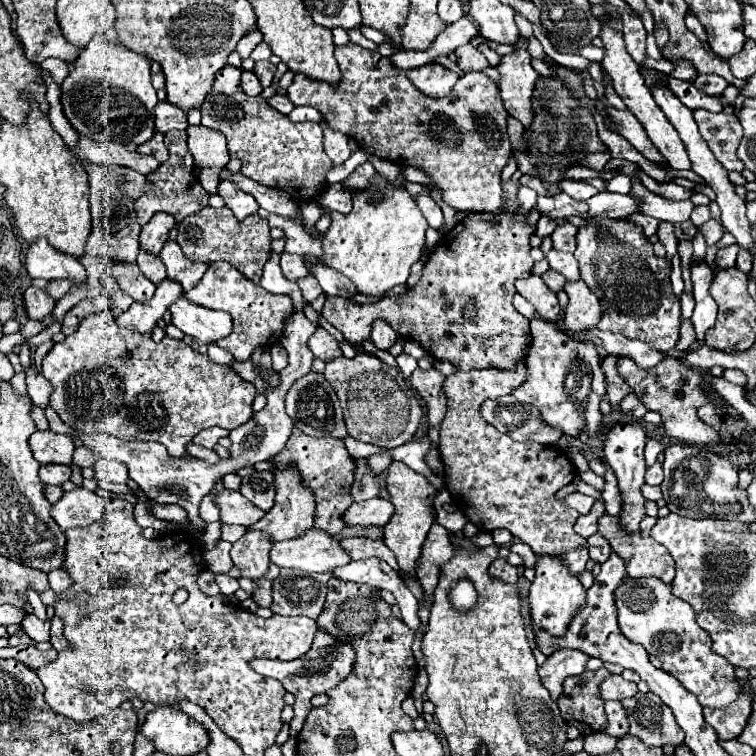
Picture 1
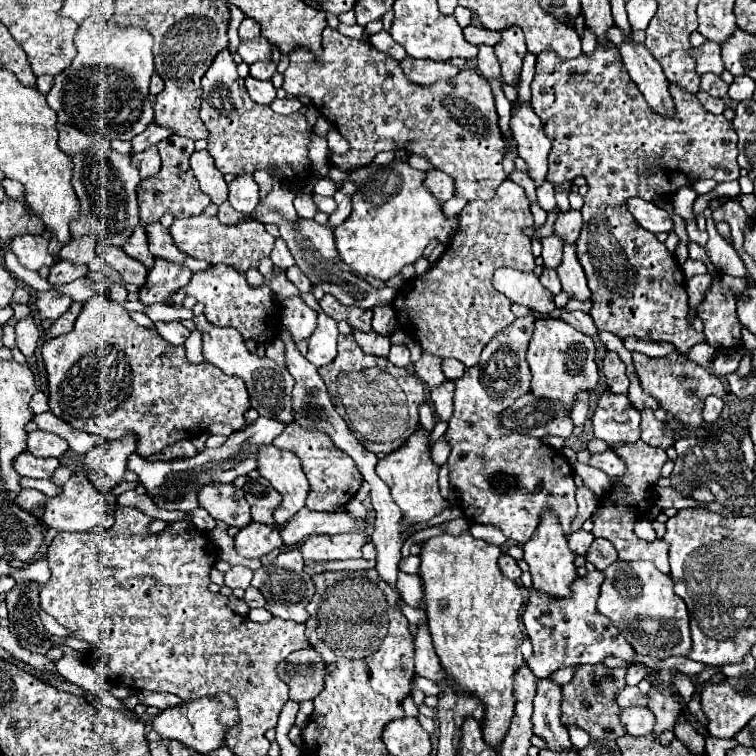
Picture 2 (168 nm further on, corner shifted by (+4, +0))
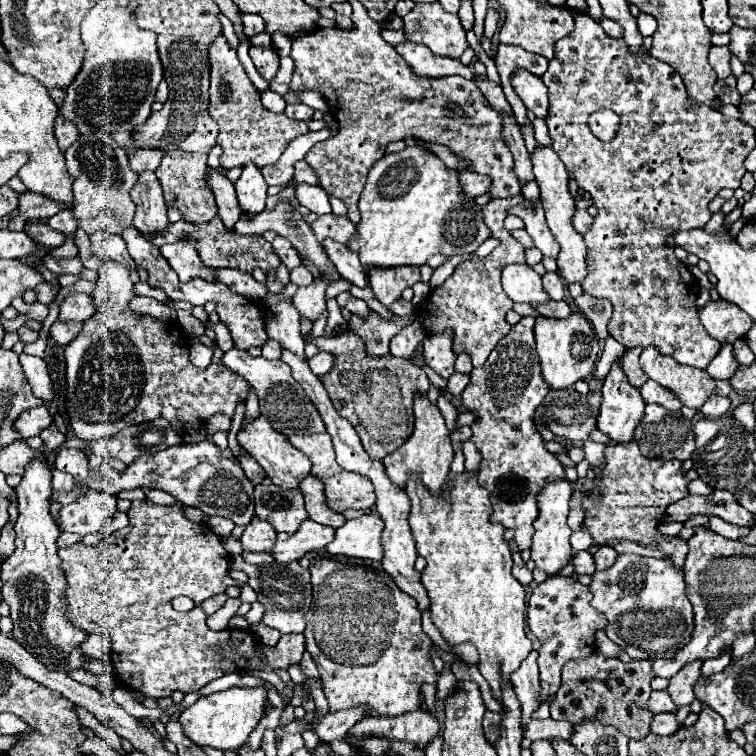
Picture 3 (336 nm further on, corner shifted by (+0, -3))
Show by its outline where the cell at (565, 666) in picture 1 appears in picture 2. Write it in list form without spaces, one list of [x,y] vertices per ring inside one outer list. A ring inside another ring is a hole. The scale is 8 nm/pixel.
[[[539,680],[537,696],[535,696],[535,712],[533,712],[533,734],[545,740],[547,750],[565,752],[573,750],[573,744],[567,736],[567,728],[561,724],[559,714],[561,686],[551,680]]]

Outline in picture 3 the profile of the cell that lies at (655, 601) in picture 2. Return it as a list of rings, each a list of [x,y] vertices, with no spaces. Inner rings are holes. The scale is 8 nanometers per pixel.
[[[619,555],[615,565],[607,571],[595,571],[591,581],[593,605],[607,617],[607,637],[617,643],[631,659],[655,661],[659,657],[673,657],[691,641],[693,633],[693,607],[685,595],[683,571],[671,567],[665,559],[653,559],[643,555]]]

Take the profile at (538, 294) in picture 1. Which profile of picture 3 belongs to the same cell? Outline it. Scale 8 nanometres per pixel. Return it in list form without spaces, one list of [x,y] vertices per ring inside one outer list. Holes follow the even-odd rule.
[[[507,265],[503,269],[503,291],[515,303],[547,303],[549,295],[541,285],[541,277],[529,265]]]

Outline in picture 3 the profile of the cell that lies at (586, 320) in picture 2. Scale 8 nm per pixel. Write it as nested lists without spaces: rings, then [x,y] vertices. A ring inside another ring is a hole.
[[[549,301],[545,305],[533,305],[543,317],[555,317],[555,319],[563,319],[571,315],[571,307],[567,301]]]

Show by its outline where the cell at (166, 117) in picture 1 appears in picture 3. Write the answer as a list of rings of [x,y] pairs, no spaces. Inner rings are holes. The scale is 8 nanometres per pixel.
[[[137,149],[135,155],[129,155],[129,165],[133,171],[141,173],[141,171],[155,171],[161,163],[163,151],[161,149]]]

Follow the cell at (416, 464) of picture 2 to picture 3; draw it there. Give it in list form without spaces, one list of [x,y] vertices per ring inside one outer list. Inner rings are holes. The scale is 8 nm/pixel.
[[[419,397],[419,401],[415,401],[413,405],[415,411],[415,431],[413,435],[393,453],[389,453],[383,459],[387,477],[401,489],[405,489],[407,481],[411,479],[411,475],[415,475],[429,491],[431,495],[439,495],[443,489],[443,483],[447,479],[449,473],[449,465],[453,461],[453,447],[451,447],[451,439],[449,439],[449,429],[445,427],[443,415],[439,413],[437,405],[431,405],[427,401],[427,397]]]

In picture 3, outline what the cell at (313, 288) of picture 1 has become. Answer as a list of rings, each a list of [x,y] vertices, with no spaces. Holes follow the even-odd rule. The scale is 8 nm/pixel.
[[[299,265],[299,267],[295,267],[291,271],[291,281],[295,285],[299,285],[299,287],[307,287],[307,285],[313,283],[313,275],[311,275],[311,271],[305,265]]]

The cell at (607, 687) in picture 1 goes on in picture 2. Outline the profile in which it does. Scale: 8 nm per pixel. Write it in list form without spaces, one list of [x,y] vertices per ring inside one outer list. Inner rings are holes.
[[[627,686],[621,692],[617,692],[617,704],[621,708],[647,706],[647,694],[641,694],[641,690],[637,686]]]

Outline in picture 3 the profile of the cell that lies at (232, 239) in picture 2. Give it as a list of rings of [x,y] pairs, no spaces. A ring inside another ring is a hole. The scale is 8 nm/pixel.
[[[213,217],[211,221],[201,223],[201,225],[177,221],[177,223],[171,223],[167,227],[167,231],[163,231],[163,235],[157,235],[153,239],[153,243],[157,247],[167,245],[167,243],[177,243],[177,241],[193,241],[197,245],[201,261],[207,267],[231,267],[231,269],[239,269],[239,271],[247,271],[247,273],[253,273],[253,269],[259,267],[265,273],[269,273],[271,269],[277,269],[281,263],[279,257],[275,255],[271,243],[267,243],[261,235],[239,235],[239,233],[227,229],[219,217]]]

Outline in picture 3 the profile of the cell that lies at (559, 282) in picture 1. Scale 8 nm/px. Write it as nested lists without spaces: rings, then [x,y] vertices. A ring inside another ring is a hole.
[[[545,273],[543,275],[543,287],[549,293],[549,297],[555,301],[561,301],[565,297],[565,285],[557,273]]]

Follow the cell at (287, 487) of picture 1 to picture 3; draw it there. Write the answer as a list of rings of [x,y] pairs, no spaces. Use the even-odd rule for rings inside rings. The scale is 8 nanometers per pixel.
[[[259,417],[257,421],[253,421],[251,425],[247,425],[245,429],[239,431],[239,443],[253,455],[253,459],[263,467],[265,475],[279,487],[287,489],[297,489],[299,483],[309,475],[311,471],[311,463],[307,459],[305,453],[301,453],[299,449],[295,449],[291,443],[287,443],[287,439],[277,433],[275,429],[271,429],[271,425],[267,423],[267,419]]]

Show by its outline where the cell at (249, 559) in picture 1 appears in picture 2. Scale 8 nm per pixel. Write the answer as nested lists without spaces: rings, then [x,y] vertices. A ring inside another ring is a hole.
[[[251,522],[249,526],[241,528],[239,534],[235,536],[235,548],[245,558],[261,558],[281,546],[283,542],[279,530],[259,522]]]

